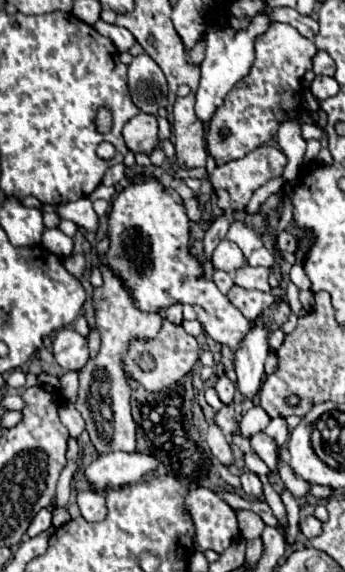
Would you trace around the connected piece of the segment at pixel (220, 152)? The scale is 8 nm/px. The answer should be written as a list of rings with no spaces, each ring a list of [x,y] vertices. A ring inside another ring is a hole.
[[[270,22],[266,34],[260,34],[254,40],[254,66],[250,74],[236,82],[234,90],[226,96],[224,104],[216,110],[210,120],[206,150],[216,160],[218,166],[244,158],[250,150],[266,144],[276,136],[276,130],[282,122],[308,122],[314,124],[310,114],[300,106],[300,84],[306,70],[312,68],[312,56],[318,52],[312,40],[304,38],[290,24]],[[284,90],[284,96],[282,96]]]

